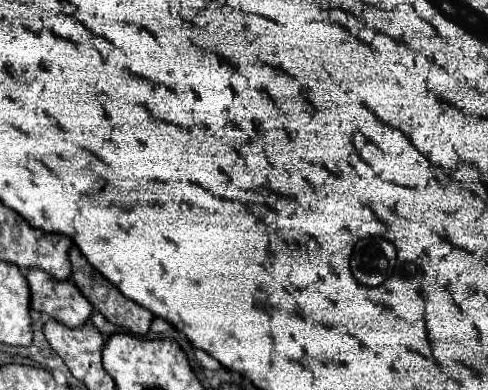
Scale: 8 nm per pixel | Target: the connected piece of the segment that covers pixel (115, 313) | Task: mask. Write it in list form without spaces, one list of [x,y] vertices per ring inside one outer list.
[[[76,245],[70,249],[70,263],[72,263],[72,281],[74,281],[76,287],[84,293],[84,297],[88,297],[88,301],[90,301],[110,323],[114,323],[114,325],[118,325],[118,327],[134,333],[134,335],[146,335],[146,333],[150,331],[150,325],[152,325],[152,321],[154,321],[154,315],[152,315],[148,309],[144,309],[144,307],[140,307],[138,303],[134,303],[132,299],[124,297],[110,281],[106,281],[106,279],[86,261],[86,257],[80,253],[80,249],[76,249]]]

